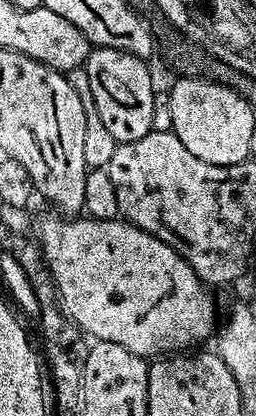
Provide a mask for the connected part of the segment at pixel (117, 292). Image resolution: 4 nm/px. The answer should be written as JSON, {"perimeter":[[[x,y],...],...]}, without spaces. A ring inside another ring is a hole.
{"perimeter":[[[53,216],[42,225],[40,248],[54,277],[61,307],[77,328],[79,325],[84,332],[91,333],[91,338],[120,343],[120,347],[147,359],[193,350],[201,346],[201,341],[215,336],[220,313],[218,317],[214,310],[214,297],[210,294],[213,292],[168,243],[122,219],[95,221]]]}

